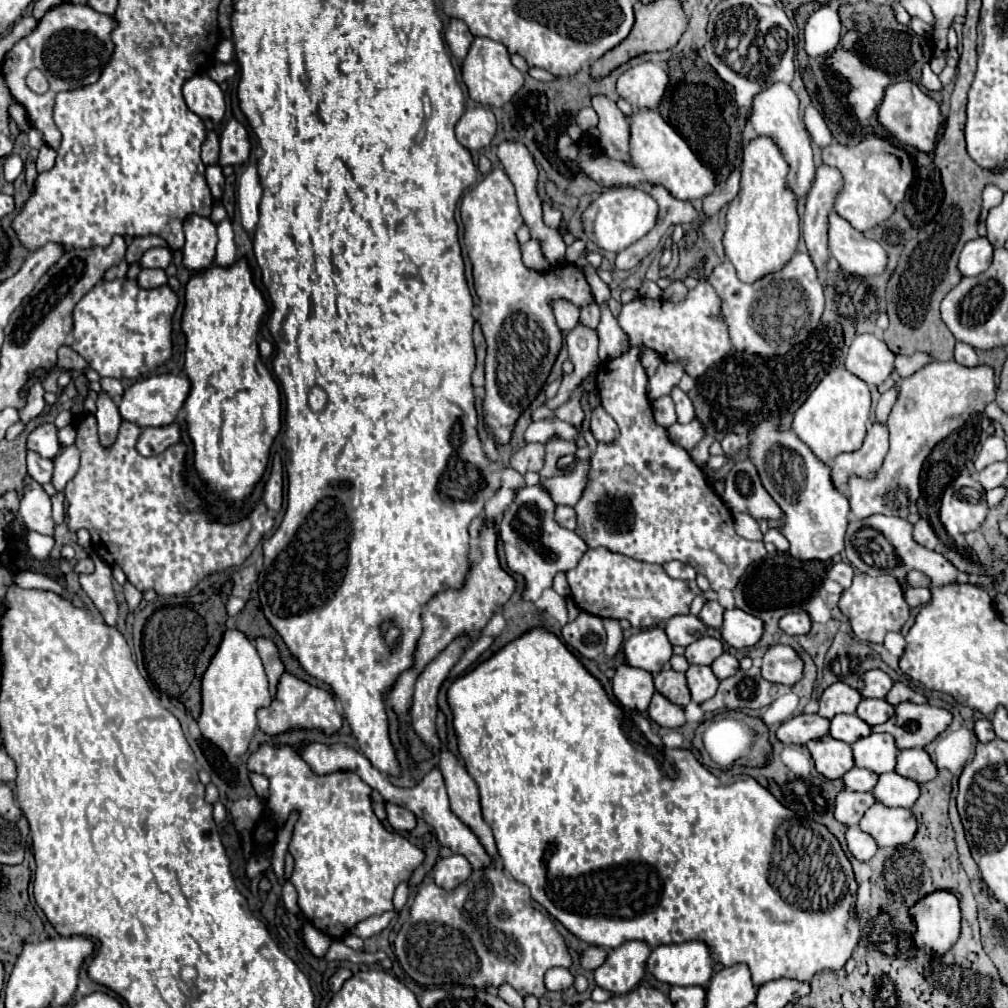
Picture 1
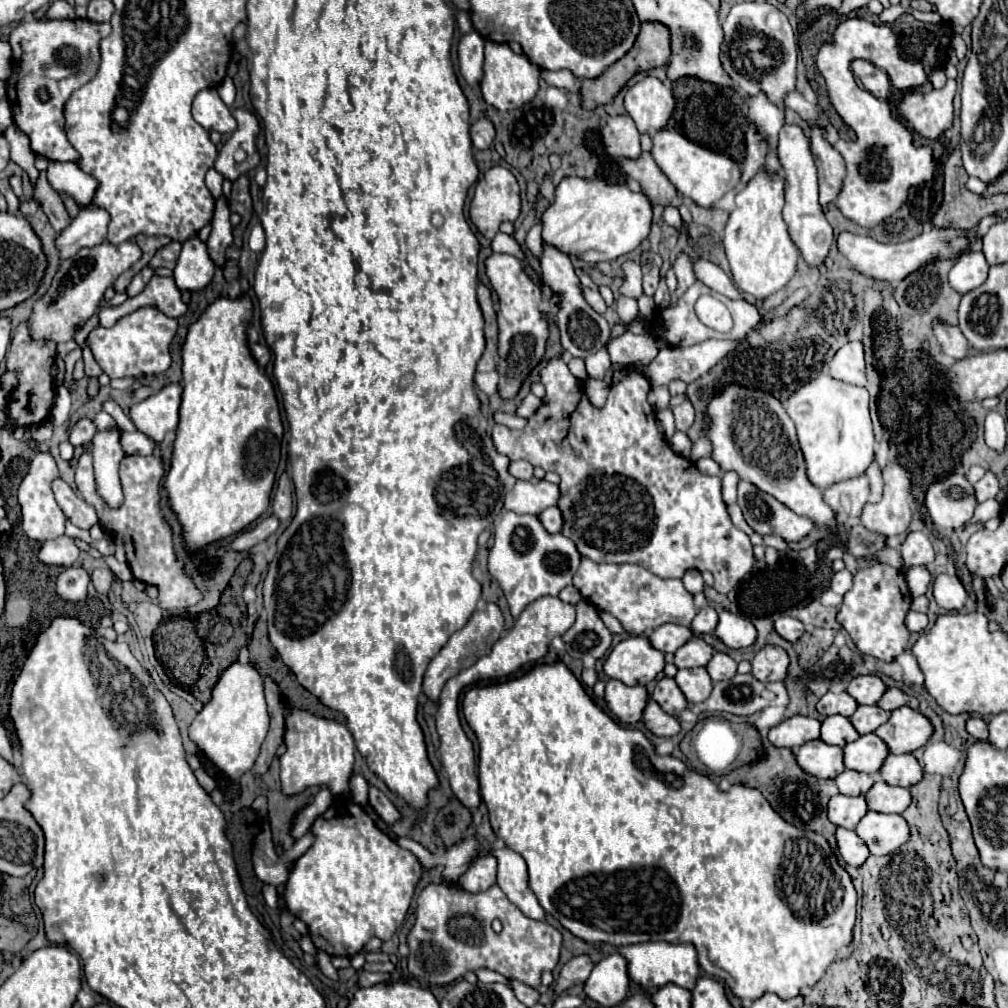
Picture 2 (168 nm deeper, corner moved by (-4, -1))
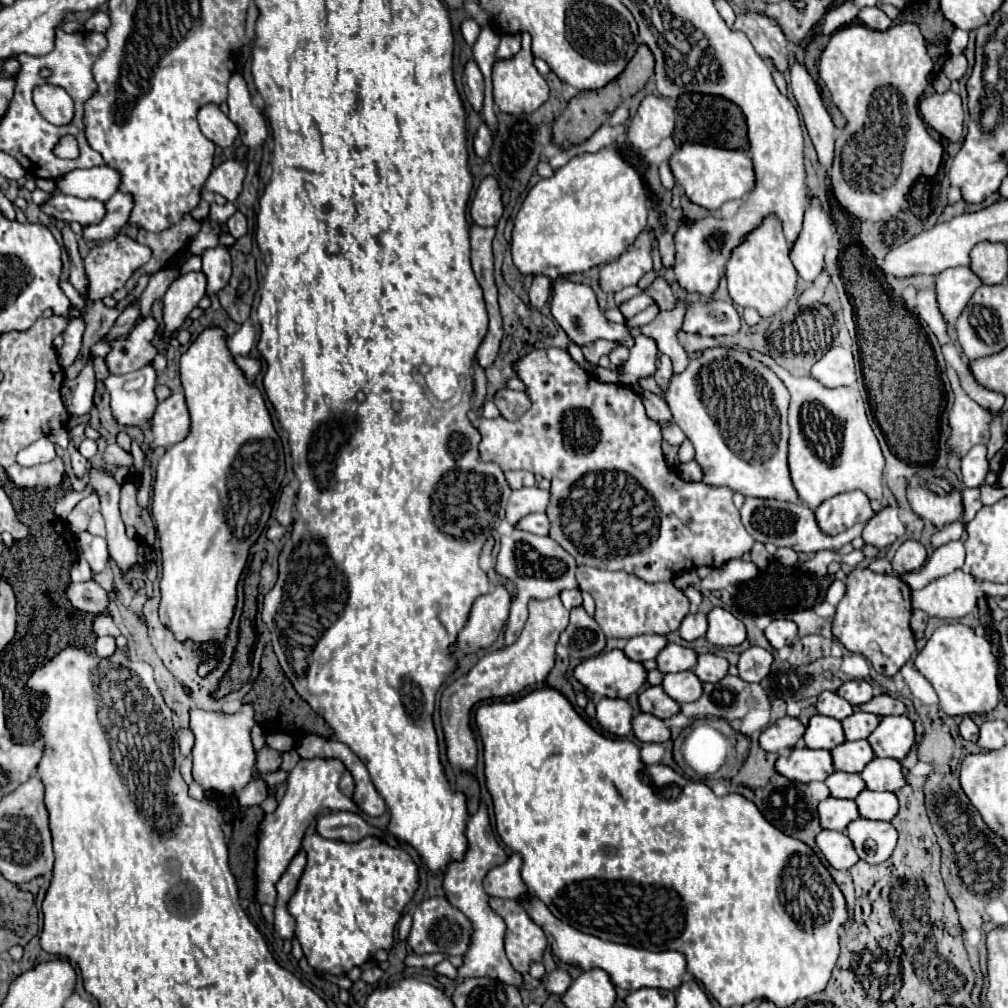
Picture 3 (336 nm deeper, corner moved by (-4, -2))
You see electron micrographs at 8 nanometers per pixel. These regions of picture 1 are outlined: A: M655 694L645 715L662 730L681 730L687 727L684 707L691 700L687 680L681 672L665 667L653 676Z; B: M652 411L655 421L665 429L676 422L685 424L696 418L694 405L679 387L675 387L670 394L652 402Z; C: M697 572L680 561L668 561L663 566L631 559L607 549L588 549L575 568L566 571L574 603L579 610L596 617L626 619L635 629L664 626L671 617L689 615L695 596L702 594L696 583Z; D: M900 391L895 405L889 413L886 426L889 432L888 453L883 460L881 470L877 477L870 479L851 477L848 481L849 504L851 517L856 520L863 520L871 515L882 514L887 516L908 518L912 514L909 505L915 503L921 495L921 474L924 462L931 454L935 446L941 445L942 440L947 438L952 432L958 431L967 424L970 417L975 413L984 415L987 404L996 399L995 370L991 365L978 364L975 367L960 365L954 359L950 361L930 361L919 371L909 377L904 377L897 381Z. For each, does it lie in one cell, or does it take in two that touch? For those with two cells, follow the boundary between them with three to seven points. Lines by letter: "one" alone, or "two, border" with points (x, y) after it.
A: two, border (656, 692), (670, 700), (683, 707)
B: two, border (670, 394), (674, 403), (677, 421)
C: two, border (663, 566), (662, 568), (674, 578), (695, 580)
D: one

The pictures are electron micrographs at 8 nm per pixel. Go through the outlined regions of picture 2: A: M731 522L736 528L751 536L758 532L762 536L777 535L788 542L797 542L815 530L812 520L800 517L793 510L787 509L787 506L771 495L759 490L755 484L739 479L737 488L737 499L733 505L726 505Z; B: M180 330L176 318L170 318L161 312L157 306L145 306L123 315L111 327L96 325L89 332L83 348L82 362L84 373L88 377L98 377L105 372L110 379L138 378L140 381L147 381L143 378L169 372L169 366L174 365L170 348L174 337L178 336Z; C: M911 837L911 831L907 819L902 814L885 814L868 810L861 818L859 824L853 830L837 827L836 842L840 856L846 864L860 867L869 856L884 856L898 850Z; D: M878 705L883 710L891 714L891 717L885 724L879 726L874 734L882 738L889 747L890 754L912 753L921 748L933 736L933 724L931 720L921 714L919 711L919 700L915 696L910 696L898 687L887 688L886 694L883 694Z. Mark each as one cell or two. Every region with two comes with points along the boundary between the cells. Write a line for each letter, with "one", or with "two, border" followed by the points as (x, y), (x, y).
A: two, border (736, 502), (742, 516), (755, 531)
B: two, border (86, 344), (96, 363), (103, 371)
C: two, border (854, 828), (854, 831), (867, 846), (871, 855)
D: two, border (918, 709), (912, 708), (909, 705), (901, 705), (889, 712)

